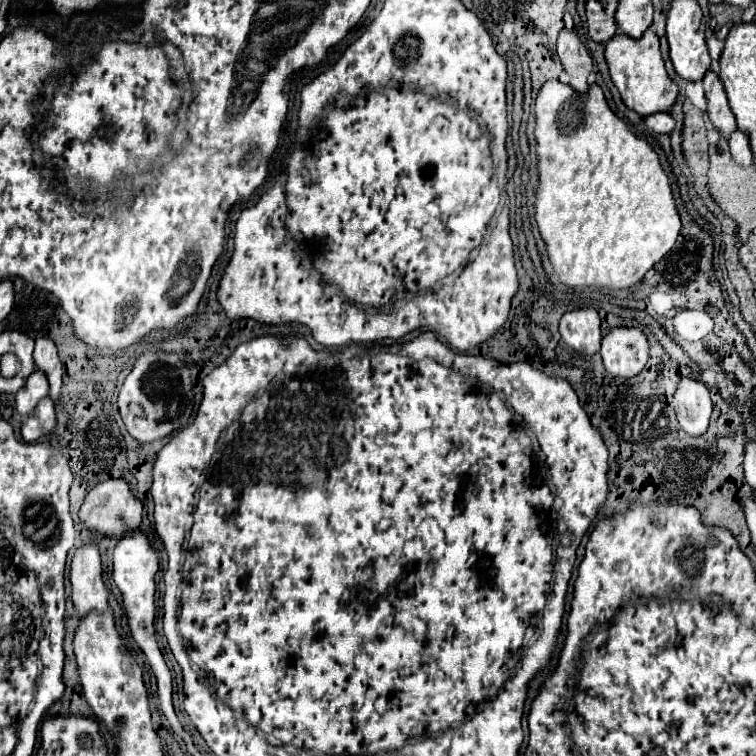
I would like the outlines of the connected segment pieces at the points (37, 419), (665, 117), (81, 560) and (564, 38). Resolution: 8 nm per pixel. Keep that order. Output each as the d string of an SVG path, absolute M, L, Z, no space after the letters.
M44 397L38 407L28 415L28 419L22 425L22 439L26 443L38 441L40 437L48 435L56 427L56 415L54 415L54 403L52 399Z
M660 111L656 115L648 115L644 119L644 123L646 123L648 129L652 129L656 133L670 133L674 129L674 119L664 111Z
M96 543L82 545L72 561L70 569L72 583L72 603L80 617L90 611L106 611L108 591L102 583L102 565Z
M562 29L562 33L558 35L558 57L570 77L570 87L578 93L586 93L590 89L588 75L592 71L592 57L578 39L576 31Z

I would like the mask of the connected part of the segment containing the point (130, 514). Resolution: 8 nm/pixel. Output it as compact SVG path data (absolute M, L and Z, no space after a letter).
M110 479L104 483L98 483L84 499L84 505L78 513L80 521L86 529L100 533L104 537L120 539L130 531L136 531L142 523L142 503L130 493L130 487L124 479Z

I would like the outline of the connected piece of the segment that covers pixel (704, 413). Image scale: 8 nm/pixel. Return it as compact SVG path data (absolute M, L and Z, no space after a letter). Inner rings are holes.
M680 379L680 385L674 395L674 409L678 423L686 433L700 437L708 431L712 401L702 381Z

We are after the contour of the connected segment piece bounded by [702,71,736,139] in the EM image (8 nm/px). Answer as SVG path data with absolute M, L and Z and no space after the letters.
M708 71L706 77L702 79L704 89L706 89L706 99L708 99L708 117L712 121L712 125L720 131L722 137L730 139L730 135L736 129L736 119L734 113L730 111L728 99L726 99L726 91L718 79L718 75L714 71Z

